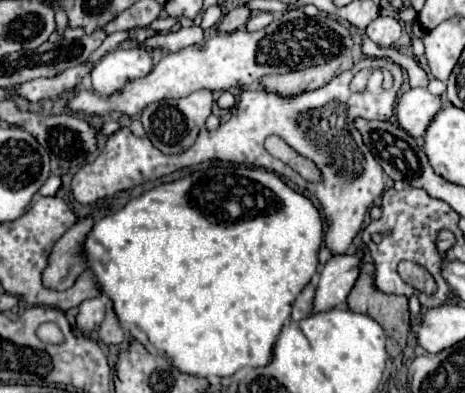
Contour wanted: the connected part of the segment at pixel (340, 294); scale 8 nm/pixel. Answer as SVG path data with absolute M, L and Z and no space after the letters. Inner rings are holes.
M362 250L344 256L332 256L320 272L320 284L316 290L312 312L324 312L342 304L354 288L354 282L358 280L360 264Z

